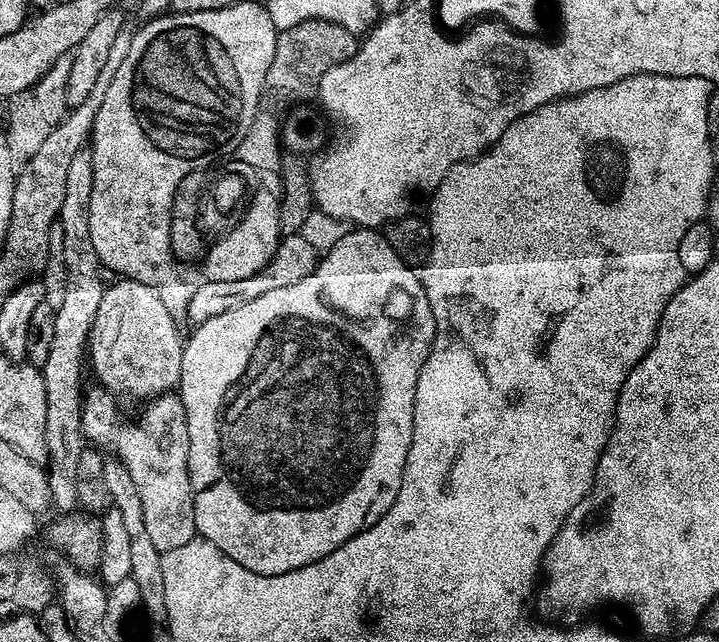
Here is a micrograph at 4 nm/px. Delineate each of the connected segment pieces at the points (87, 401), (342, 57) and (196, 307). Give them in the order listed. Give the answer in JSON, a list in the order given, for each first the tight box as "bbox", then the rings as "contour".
[{"bbox":[80,386,198,554],"contour":[[[95,386],[96,388],[87,389],[86,395],[82,400],[82,407],[80,410],[80,429],[84,431],[85,437],[90,438],[91,443],[97,449],[107,450],[114,454],[115,459],[121,460],[126,466],[126,470],[130,470],[130,478],[134,478],[134,486],[138,486],[138,498],[142,498],[142,522],[146,522],[146,530],[151,540],[154,541],[154,546],[161,554],[174,550],[178,546],[183,546],[186,542],[197,539],[198,533],[196,530],[196,523],[194,522],[194,502],[192,501],[192,487],[190,486],[190,474],[188,473],[188,427],[186,426],[186,410],[182,406],[179,395],[167,394],[157,396],[155,399],[149,399],[146,407],[148,409],[144,412],[144,417],[141,418],[140,424],[135,424],[132,420],[127,420],[124,417],[122,409],[116,405],[117,397],[112,392],[108,391],[103,386]]]},{"bbox":[265,20,360,104],"contour":[[[303,20],[294,26],[283,29],[276,37],[274,62],[266,74],[265,89],[271,90],[276,104],[304,102],[307,96],[315,97],[320,87],[322,74],[350,58],[360,48],[357,33],[346,30],[333,20]]]},{"bbox":[187,235,318,326],"contour":[[[300,235],[284,236],[273,254],[272,260],[262,271],[232,282],[214,282],[204,280],[197,283],[193,298],[189,302],[187,323],[195,326],[206,322],[210,318],[218,318],[218,314],[226,314],[226,310],[234,310],[238,306],[246,306],[246,302],[254,302],[254,298],[269,293],[270,290],[278,290],[281,286],[294,286],[294,282],[302,282],[316,269],[318,253],[306,238]]]}]

